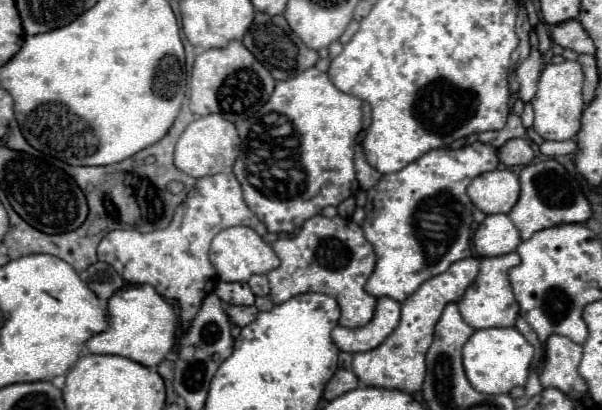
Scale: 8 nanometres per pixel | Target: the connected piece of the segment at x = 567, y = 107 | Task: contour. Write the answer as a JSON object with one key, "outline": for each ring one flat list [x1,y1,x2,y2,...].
{"outline":[[562,61,558,65,546,65,546,69,538,79,538,91,532,99,536,115,532,127,542,139,566,141,578,135,582,111,586,109,582,101,582,83,584,83,584,73,578,61]]}

